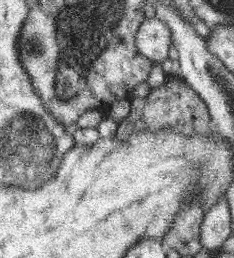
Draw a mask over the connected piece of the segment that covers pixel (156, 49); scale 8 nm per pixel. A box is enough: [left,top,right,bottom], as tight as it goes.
[135,17,173,62]

